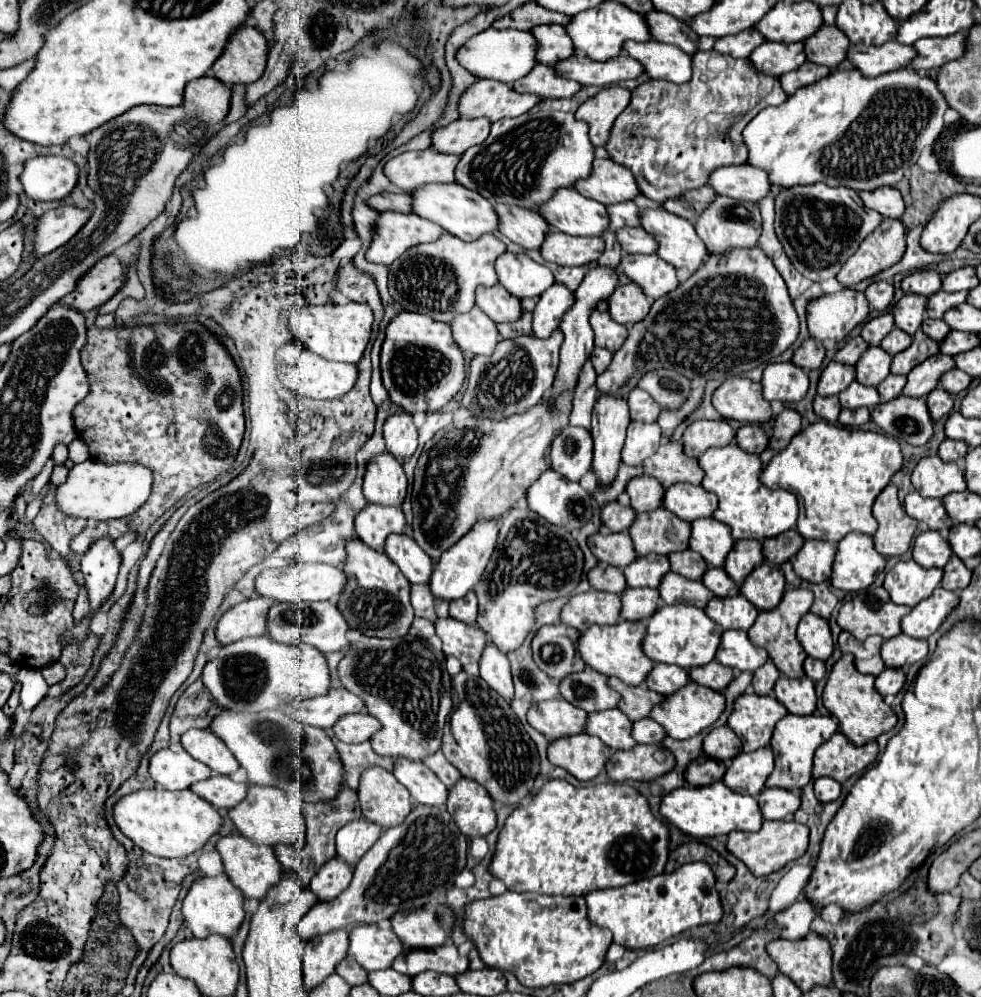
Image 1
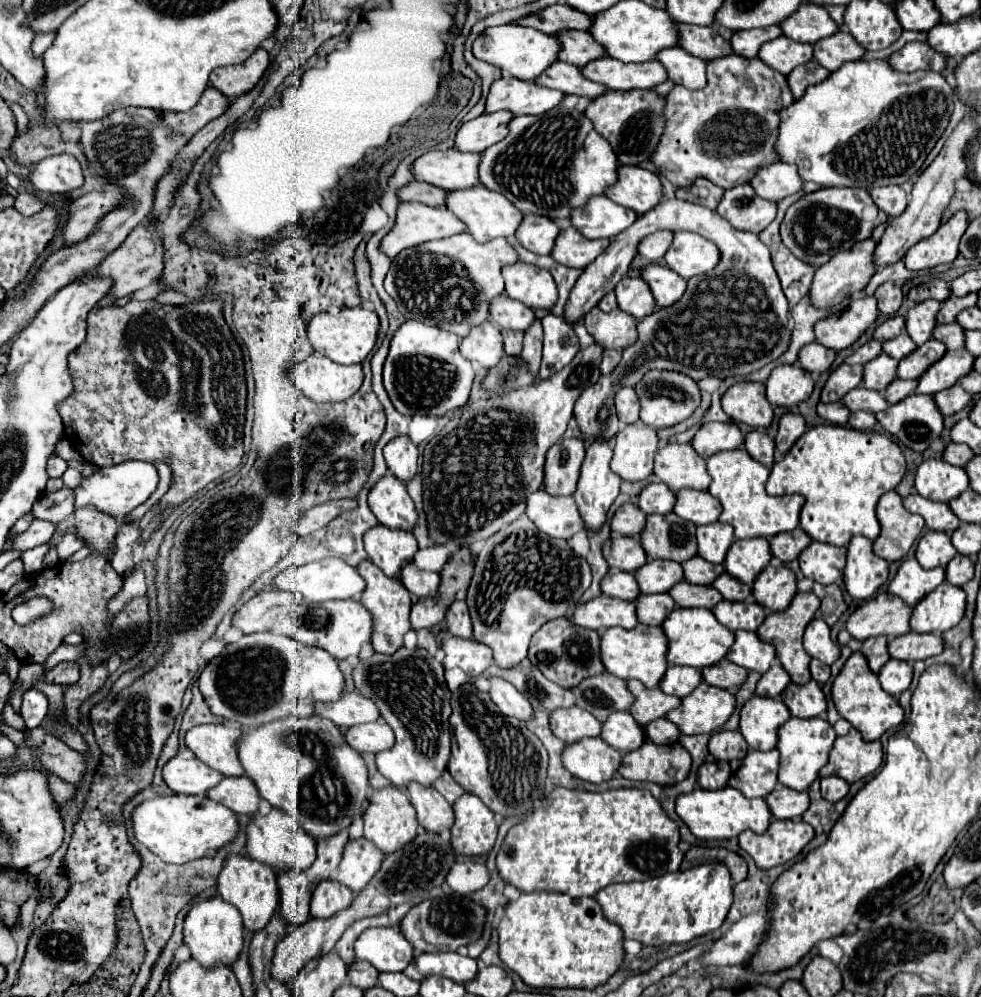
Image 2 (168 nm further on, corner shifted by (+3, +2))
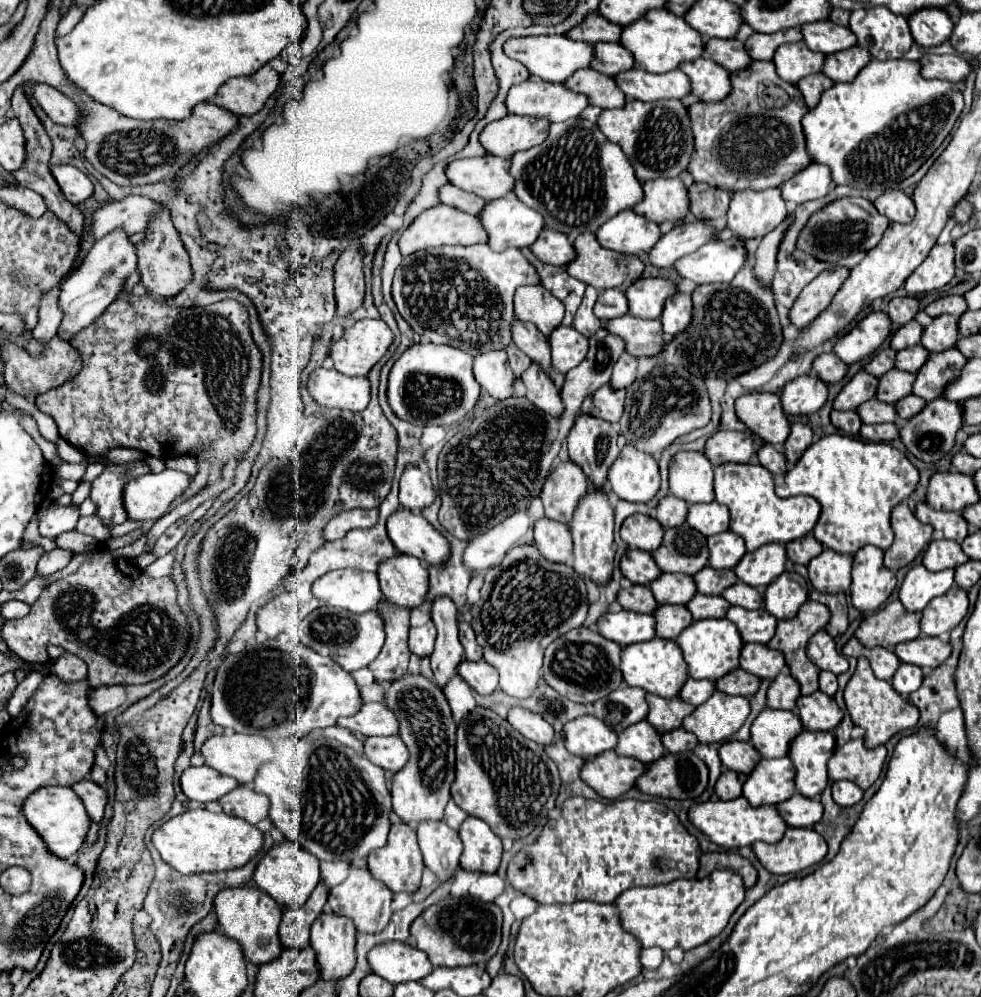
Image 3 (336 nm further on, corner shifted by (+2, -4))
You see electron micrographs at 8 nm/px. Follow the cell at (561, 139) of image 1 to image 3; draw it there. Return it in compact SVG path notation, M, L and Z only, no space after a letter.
M583 118L553 122L543 146L513 156L513 178L517 180L513 194L541 212L549 230L575 238L583 232L595 234L609 218L643 200L643 186L623 150Z

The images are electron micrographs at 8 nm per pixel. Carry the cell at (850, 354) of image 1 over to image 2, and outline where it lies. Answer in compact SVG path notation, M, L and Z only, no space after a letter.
M870 340L870 342L866 342L864 346L856 348L856 350L846 358L846 362L848 362L848 364L866 364L866 362L870 362L872 358L876 358L876 354L880 354L880 352L882 352L882 344L876 342L876 340Z

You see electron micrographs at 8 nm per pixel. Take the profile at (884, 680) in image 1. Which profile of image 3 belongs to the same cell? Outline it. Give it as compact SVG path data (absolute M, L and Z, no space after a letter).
M901 664L893 676L893 688L899 694L915 692L923 682L923 670L913 664Z

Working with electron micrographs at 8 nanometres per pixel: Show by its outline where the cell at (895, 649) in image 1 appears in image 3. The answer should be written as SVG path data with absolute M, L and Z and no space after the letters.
M919 636L915 640L897 644L895 654L899 656L901 662L915 664L925 670L933 670L951 656L951 644L943 642L941 638Z

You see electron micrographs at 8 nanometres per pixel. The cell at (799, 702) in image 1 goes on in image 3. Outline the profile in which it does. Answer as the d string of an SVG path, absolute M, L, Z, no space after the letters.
M819 690L809 696L801 696L797 700L797 710L805 730L813 732L829 732L843 720L843 712L837 702Z

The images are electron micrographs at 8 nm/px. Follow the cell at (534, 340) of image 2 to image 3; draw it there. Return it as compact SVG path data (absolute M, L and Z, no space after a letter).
M531 364L529 372L525 372L521 380L527 386L527 400L533 402L535 408L551 414L553 418L561 418L565 406L561 402L559 390L553 384L553 380L549 380L549 376L545 376L541 368L537 368L537 364Z

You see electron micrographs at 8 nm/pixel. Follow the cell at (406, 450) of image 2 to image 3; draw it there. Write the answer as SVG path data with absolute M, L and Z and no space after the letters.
M407 468L399 482L399 502L403 508L421 514L423 508L431 506L437 498L437 490L433 488L427 474L419 468Z

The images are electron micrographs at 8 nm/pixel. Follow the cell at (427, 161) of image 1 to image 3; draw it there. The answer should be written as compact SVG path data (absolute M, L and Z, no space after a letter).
M499 156L453 160L447 168L449 182L485 200L497 200L513 192L515 178L509 172L511 160Z

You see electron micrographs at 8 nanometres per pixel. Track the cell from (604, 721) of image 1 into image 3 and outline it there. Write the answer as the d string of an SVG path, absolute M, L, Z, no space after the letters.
M647 720L625 728L625 732L619 732L619 744L615 750L623 756L641 760L643 764L653 764L667 752L661 742L661 734Z

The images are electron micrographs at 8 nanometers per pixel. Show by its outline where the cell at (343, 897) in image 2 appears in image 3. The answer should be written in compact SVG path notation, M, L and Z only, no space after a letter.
M321 914L311 928L311 948L315 950L315 958L319 964L321 980L343 980L355 968L355 928L349 920L341 920L341 916Z

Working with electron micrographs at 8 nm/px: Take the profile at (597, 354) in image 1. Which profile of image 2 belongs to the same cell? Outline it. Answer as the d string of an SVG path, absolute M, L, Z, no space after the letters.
M604 350L602 362L600 362L600 372L602 372L602 374L612 372L618 362L620 362L620 352L618 352L618 350Z

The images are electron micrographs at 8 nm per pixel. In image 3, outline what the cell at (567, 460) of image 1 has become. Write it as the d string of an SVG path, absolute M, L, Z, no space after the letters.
M561 462L553 476L545 482L539 496L545 508L545 518L569 524L585 494L587 480L581 468L569 462Z

